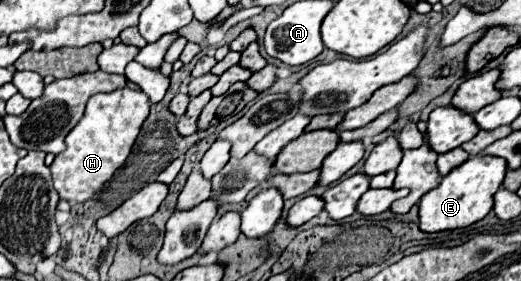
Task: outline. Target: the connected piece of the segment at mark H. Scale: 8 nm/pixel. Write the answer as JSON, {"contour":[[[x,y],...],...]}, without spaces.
{"contour":[[[128,86],[108,94],[96,94],[88,100],[84,116],[66,136],[66,150],[58,154],[50,166],[54,188],[62,200],[84,202],[114,176],[114,172],[126,162],[148,110],[148,96],[142,90],[132,90]]]}

